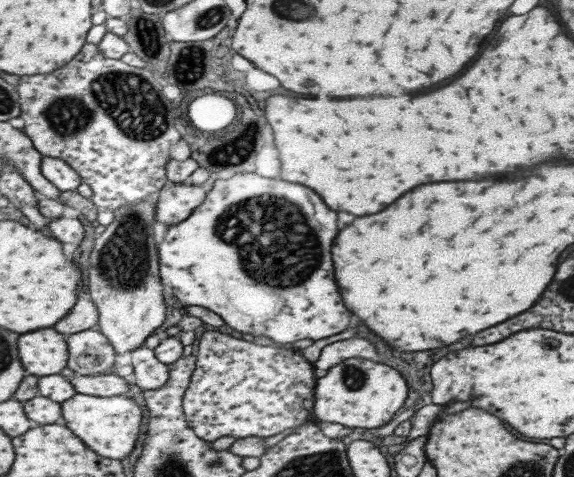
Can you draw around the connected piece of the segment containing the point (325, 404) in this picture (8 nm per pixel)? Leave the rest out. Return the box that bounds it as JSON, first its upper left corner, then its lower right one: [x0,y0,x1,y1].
[312,357,407,429]

